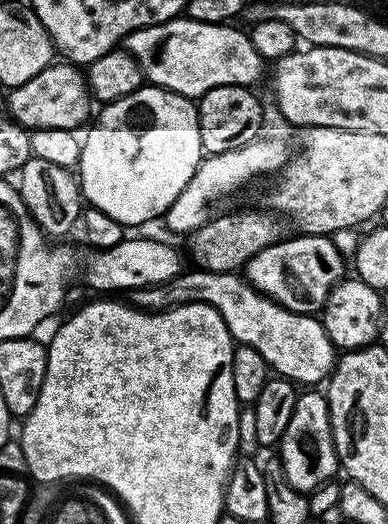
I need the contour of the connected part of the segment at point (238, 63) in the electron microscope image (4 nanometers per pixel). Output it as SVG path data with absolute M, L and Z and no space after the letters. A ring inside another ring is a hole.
M186 16L134 30L125 39L125 49L137 60L150 85L184 94L192 100L222 86L254 87L265 66L265 60L257 48L253 48L251 35L246 29L238 30L235 24L221 22L205 24Z

